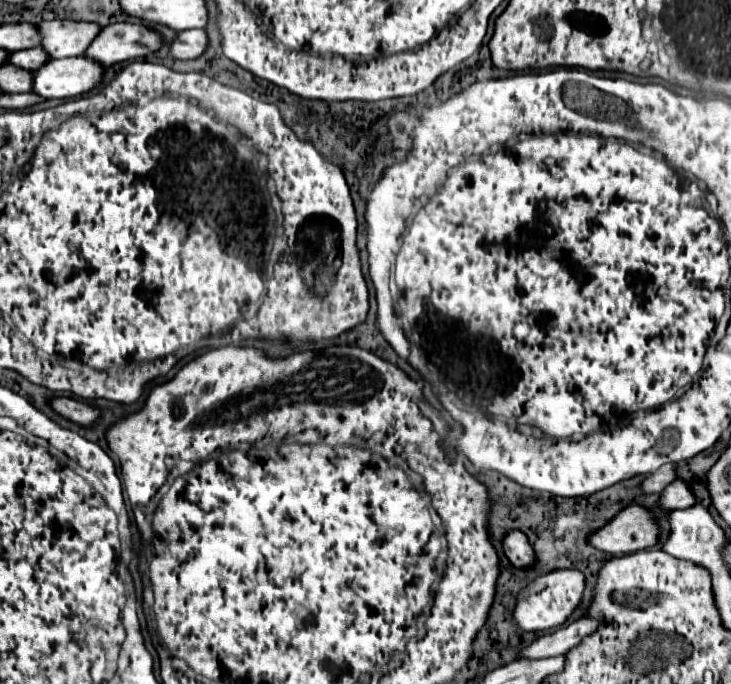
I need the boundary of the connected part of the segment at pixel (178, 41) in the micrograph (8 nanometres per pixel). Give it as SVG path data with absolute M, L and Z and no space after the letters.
M183 30L169 44L169 50L171 50L173 58L177 58L177 60L197 58L197 56L203 54L205 48L207 48L205 30Z

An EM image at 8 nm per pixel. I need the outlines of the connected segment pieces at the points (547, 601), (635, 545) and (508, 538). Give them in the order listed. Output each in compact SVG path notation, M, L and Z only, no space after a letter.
M553 570L549 574L535 578L519 592L519 600L513 610L513 624L517 624L521 630L527 632L549 630L563 624L581 602L583 588L585 588L585 576L579 570Z
M637 504L621 508L605 526L589 534L587 542L605 554L625 556L653 546L659 526L647 510Z
M511 530L505 534L503 538L503 548L505 548L505 556L509 558L509 562L517 568L525 568L531 566L535 562L535 554L533 548L527 542L527 536L519 530Z

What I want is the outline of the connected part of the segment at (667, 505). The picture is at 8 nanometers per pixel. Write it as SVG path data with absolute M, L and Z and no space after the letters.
M681 480L671 482L671 484L661 492L661 498L659 498L659 502L657 502L657 506L659 506L661 510L667 510L667 512L677 510L677 508L689 508L691 504L695 504L695 498L693 498L689 486L687 486L685 482L681 482Z

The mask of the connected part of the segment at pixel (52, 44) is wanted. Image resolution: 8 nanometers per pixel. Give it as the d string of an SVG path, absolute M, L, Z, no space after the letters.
M49 20L39 22L37 30L41 34L41 48L47 52L51 60L55 60L55 58L81 56L89 46L89 42L93 42L101 26L93 26L91 22Z

